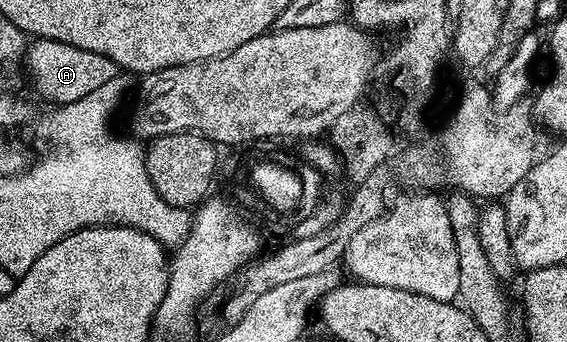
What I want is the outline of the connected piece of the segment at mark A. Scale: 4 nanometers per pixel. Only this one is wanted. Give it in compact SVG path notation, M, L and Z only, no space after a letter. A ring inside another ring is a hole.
M33 38L27 44L22 60L23 70L32 78L32 87L52 105L63 105L82 101L94 89L106 85L106 81L114 81L118 68L110 57L102 57L102 53L90 53L90 49L78 49L78 45L66 45L53 39Z

